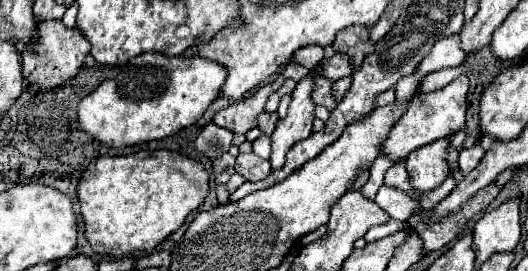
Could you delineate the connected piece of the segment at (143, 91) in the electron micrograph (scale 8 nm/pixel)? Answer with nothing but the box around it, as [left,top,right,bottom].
[78,52,226,148]

